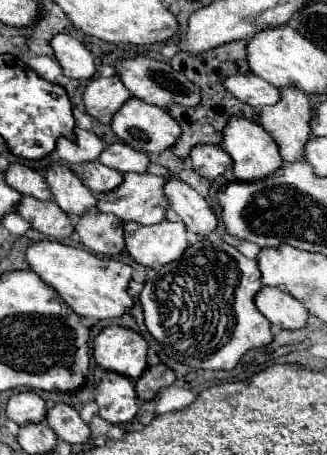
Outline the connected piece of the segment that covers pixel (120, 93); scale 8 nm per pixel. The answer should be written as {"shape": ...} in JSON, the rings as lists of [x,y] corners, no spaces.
{"shape":[[[97,77],[93,79],[83,95],[85,111],[99,123],[111,123],[117,109],[131,97],[119,77]]]}

